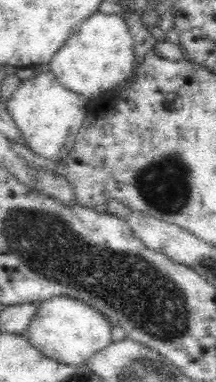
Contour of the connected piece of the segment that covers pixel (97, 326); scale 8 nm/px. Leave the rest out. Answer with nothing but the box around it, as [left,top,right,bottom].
[27,296,114,366]

